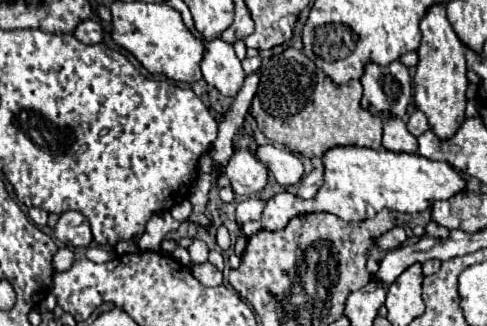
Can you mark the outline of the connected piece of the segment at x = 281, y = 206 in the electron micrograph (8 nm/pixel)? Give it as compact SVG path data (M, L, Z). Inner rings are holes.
M358 146L332 148L322 156L324 184L312 200L282 202L268 200L262 212L264 230L282 230L290 218L310 212L330 212L342 220L366 220L382 208L396 212L424 212L436 200L448 200L466 188L466 180L444 162L428 160L418 154L396 154L388 150L372 150Z

